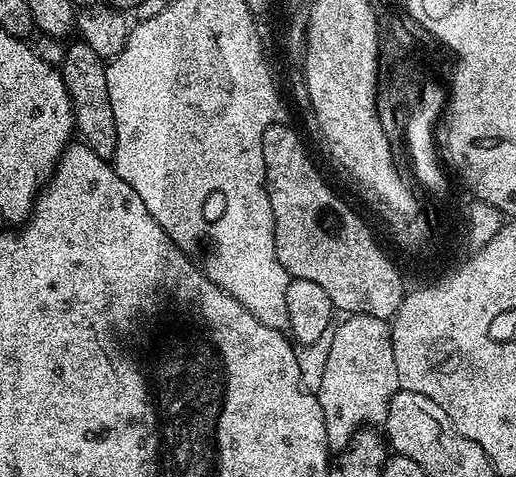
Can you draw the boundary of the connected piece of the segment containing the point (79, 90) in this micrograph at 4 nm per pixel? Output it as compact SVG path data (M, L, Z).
M80 40L69 43L66 45L65 58L59 65L59 69L69 90L71 108L74 110L75 129L78 135L81 134L82 143L89 146L102 160L110 161L116 152L117 128L109 101L106 63L90 49L87 43Z

